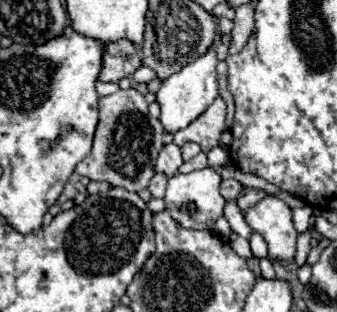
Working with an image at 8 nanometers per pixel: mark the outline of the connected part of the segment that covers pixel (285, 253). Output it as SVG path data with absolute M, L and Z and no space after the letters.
M276 196L260 200L244 212L244 220L266 240L272 264L290 264L294 260L298 232L292 224L292 210L284 200Z

